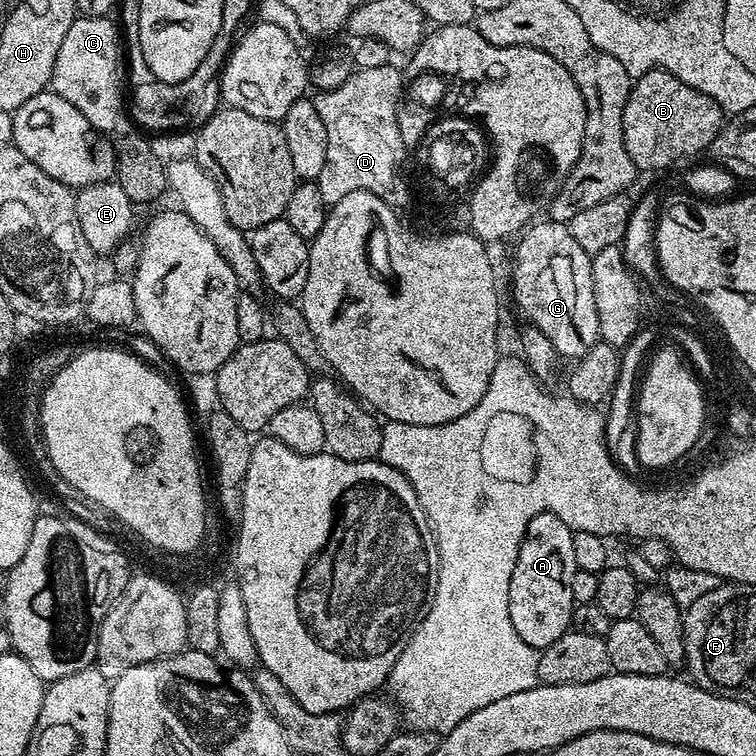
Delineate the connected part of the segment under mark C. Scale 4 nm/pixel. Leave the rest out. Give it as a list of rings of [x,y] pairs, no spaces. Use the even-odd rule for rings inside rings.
[[[77,15],[75,22],[70,26],[70,30],[66,30],[66,38],[62,38],[62,47],[58,50],[58,58],[54,58],[54,70],[52,71],[51,91],[57,92],[62,98],[66,98],[66,102],[70,102],[70,106],[74,106],[74,110],[78,110],[90,122],[90,126],[101,134],[112,134],[116,127],[120,124],[120,115],[126,112],[126,88],[122,83],[122,72],[120,76],[120,64],[122,68],[122,32],[118,27],[115,19],[108,16],[86,16]]]

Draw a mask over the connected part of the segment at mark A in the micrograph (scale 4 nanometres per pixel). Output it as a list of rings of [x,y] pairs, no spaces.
[[[543,512],[530,522],[518,550],[518,562],[510,578],[510,622],[514,622],[518,638],[522,638],[522,642],[537,650],[543,650],[558,642],[558,638],[562,638],[562,634],[566,634],[572,627],[574,605],[570,582],[577,569],[572,533],[572,528],[562,522],[562,518],[558,518],[553,512]]]

